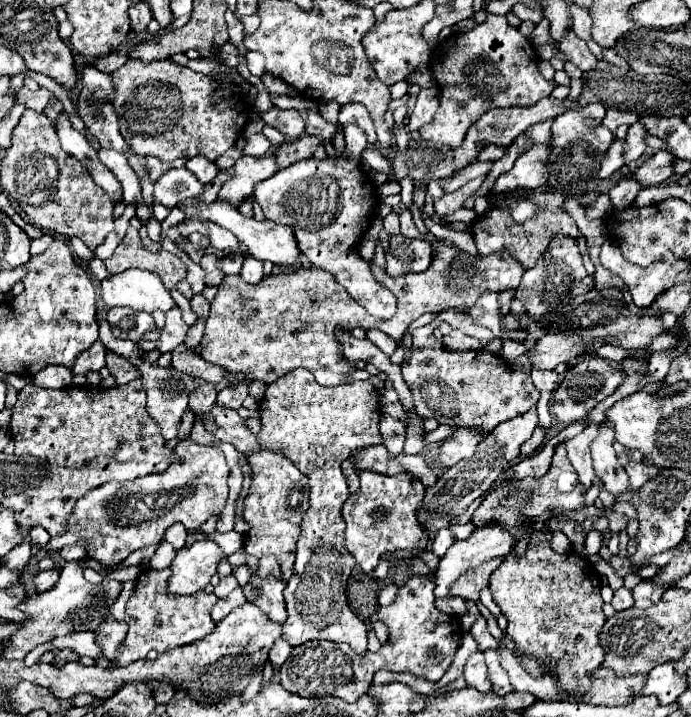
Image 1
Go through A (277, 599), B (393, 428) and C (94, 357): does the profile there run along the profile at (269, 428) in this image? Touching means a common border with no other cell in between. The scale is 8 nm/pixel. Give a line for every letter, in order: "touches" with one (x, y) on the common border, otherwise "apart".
A: touches (285, 604)
B: touches (378, 429)
C: apart

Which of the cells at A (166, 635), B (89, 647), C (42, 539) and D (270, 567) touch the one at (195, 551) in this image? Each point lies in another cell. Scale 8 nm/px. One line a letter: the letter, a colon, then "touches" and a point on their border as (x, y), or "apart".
A: touches (175, 593)
B: apart
C: apart
D: apart

